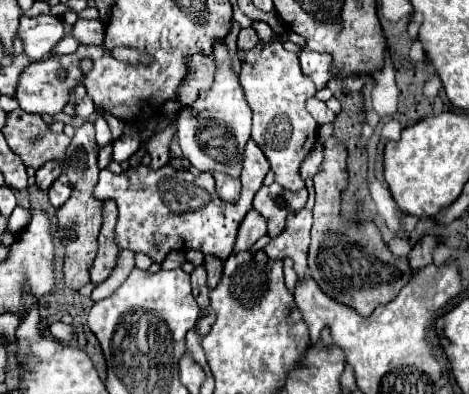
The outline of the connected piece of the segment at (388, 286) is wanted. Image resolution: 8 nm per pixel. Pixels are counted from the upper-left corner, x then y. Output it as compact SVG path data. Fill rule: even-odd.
M333 145L325 149L325 157L321 163L319 173L313 177L315 181L315 209L313 209L313 229L311 229L311 247L309 247L309 269L313 279L319 283L319 287L333 297L339 303L345 303L353 307L359 315L369 317L375 307L385 305L393 301L399 291L411 281L413 269L409 267L409 261L405 257L395 257L383 239L379 237L379 231L373 227L373 221L361 221L359 227L343 221L339 217L339 203L341 203L341 191L347 187L347 169L345 169L347 151L343 145Z

